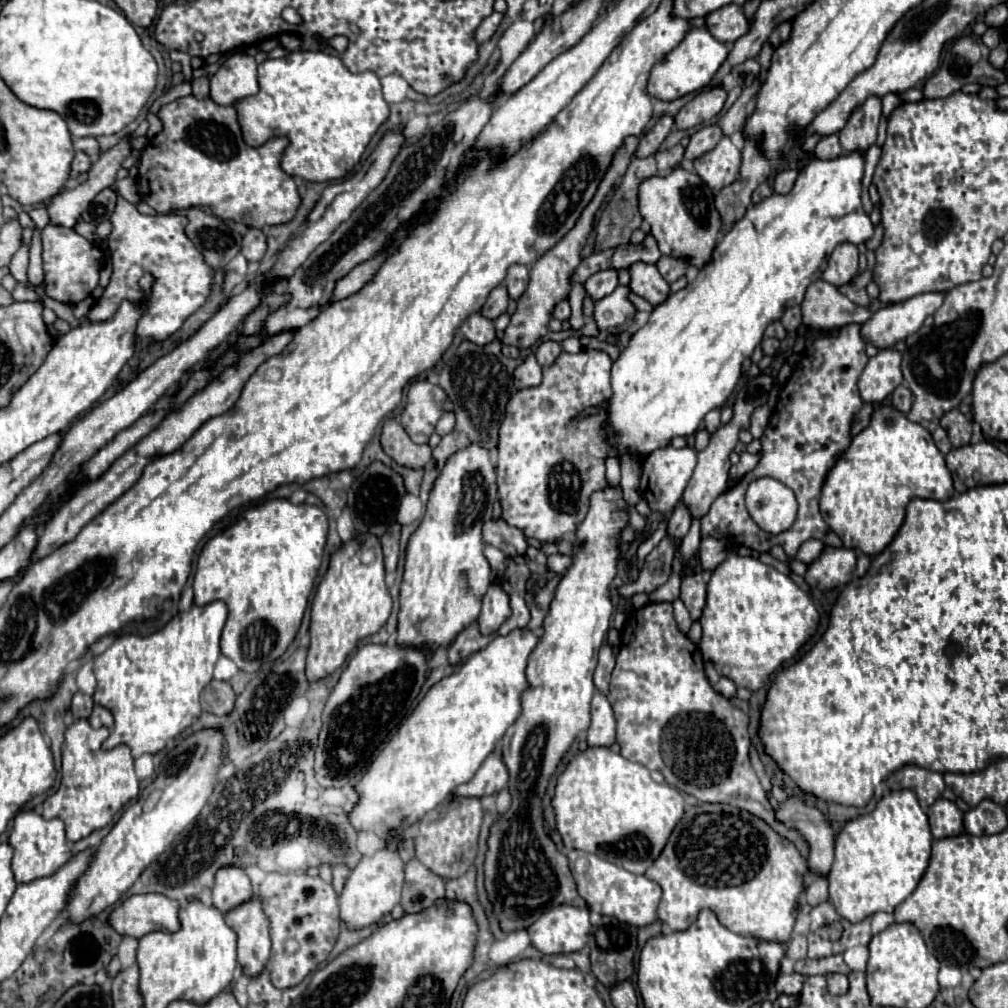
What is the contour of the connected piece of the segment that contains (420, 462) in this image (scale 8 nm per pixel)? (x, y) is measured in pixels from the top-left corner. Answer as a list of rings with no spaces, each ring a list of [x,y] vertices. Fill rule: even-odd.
[[[389,418],[383,424],[381,448],[399,466],[407,466],[413,470],[425,468],[425,464],[431,460],[431,448],[427,444],[423,444],[423,446],[413,444],[411,438],[407,436],[407,432],[401,428],[401,424],[395,418]]]

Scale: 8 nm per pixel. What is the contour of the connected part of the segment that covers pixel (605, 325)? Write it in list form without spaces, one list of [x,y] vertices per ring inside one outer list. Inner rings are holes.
[[[617,286],[609,296],[595,302],[593,318],[601,334],[619,336],[633,324],[635,306],[629,302],[629,294],[629,286]]]

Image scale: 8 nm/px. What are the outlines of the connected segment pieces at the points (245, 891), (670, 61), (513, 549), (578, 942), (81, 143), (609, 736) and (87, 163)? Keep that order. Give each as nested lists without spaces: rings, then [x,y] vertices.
[[[229,866],[217,872],[215,886],[213,886],[213,906],[219,912],[227,914],[231,906],[239,906],[239,902],[247,902],[251,894],[253,894],[253,888],[245,870]]]
[[[705,26],[703,28],[695,28],[667,56],[665,62],[653,66],[649,82],[647,82],[647,94],[651,94],[653,98],[659,98],[659,100],[675,100],[675,98],[681,98],[681,96],[685,96],[689,92],[695,92],[695,90],[703,88],[705,84],[709,84],[713,74],[725,62],[727,54],[729,54],[727,46],[723,42],[715,40]]]
[[[503,518],[489,520],[483,526],[483,540],[485,540],[485,544],[497,546],[507,556],[523,556],[529,546],[523,530],[509,526]]]
[[[555,906],[529,926],[531,942],[543,954],[577,952],[587,944],[591,922],[589,908]]]
[[[77,138],[77,140],[73,140],[73,146],[75,146],[75,150],[83,150],[83,152],[87,152],[89,156],[101,152],[101,150],[99,150],[99,144],[97,144],[95,138]]]
[[[595,694],[591,702],[591,726],[587,730],[589,746],[613,746],[615,744],[615,718],[609,700],[603,694]]]
[[[77,152],[77,154],[75,154],[75,160],[73,160],[73,164],[71,164],[71,176],[73,176],[73,178],[79,178],[79,176],[85,174],[89,168],[91,168],[91,158],[89,158],[87,154],[83,154],[83,152]]]

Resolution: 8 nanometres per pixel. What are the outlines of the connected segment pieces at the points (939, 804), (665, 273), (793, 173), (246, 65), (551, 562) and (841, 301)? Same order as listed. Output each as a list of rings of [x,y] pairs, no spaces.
[[[939,798],[927,810],[927,816],[929,816],[929,822],[931,822],[931,832],[937,840],[963,834],[963,812],[953,802]]]
[[[663,256],[659,262],[657,262],[657,268],[659,268],[659,274],[667,280],[667,282],[675,282],[677,278],[685,276],[687,272],[687,262],[685,260],[679,260],[679,258],[671,258],[671,256]]]
[[[783,170],[775,176],[775,182],[773,182],[773,190],[777,194],[787,194],[791,190],[791,186],[795,184],[795,178],[797,178],[797,170]]]
[[[247,54],[229,56],[211,78],[211,100],[221,106],[235,104],[257,92],[257,64]]]
[[[556,554],[547,558],[547,568],[550,572],[564,574],[565,570],[571,565],[572,558],[570,555]]]
[[[825,280],[813,282],[801,302],[803,324],[813,330],[833,330],[847,324],[863,324],[871,310],[857,306]]]

